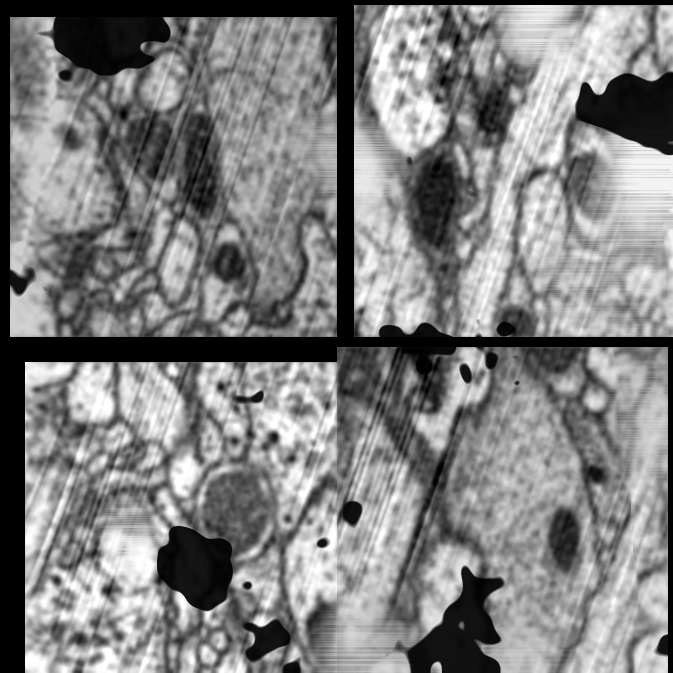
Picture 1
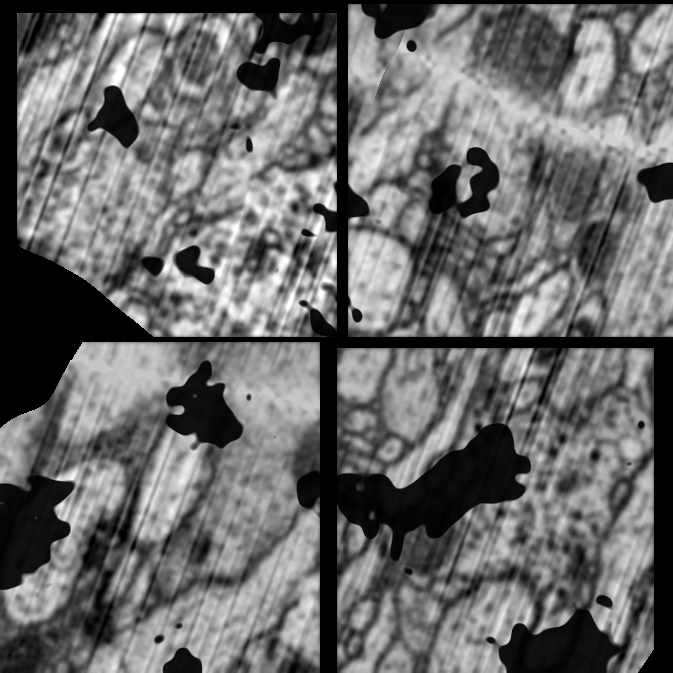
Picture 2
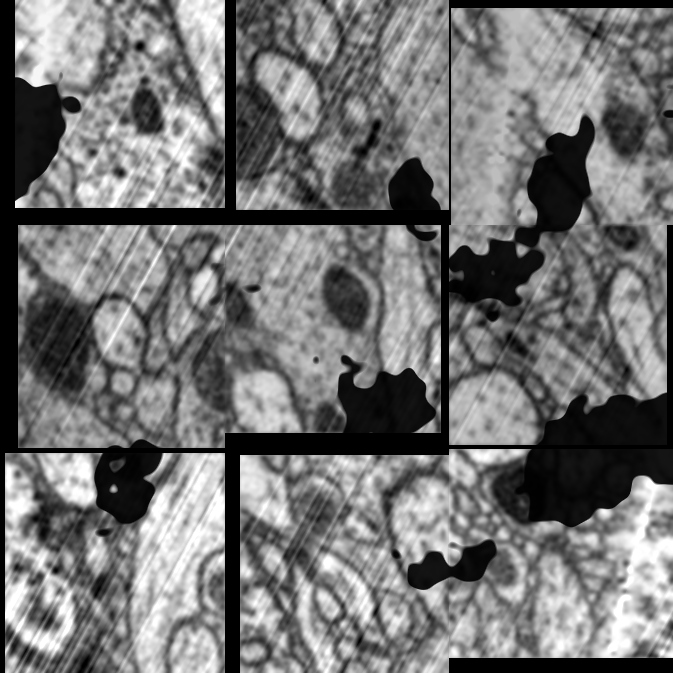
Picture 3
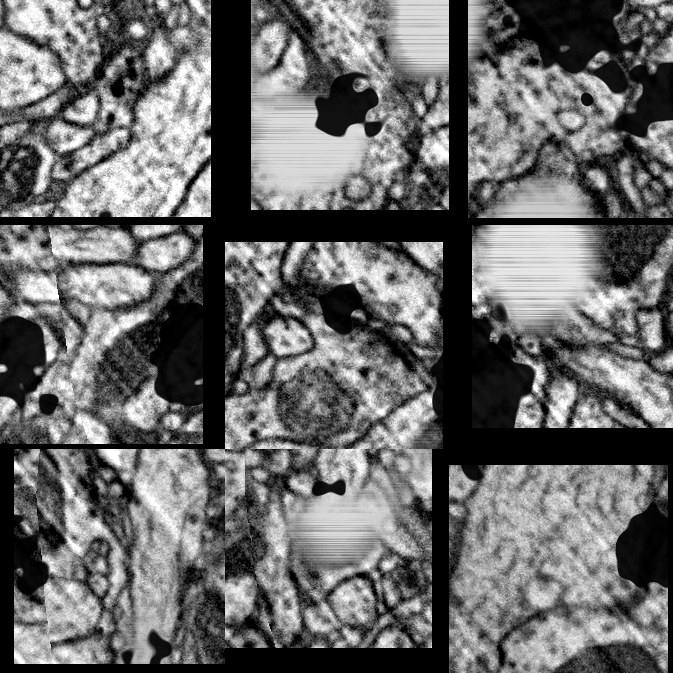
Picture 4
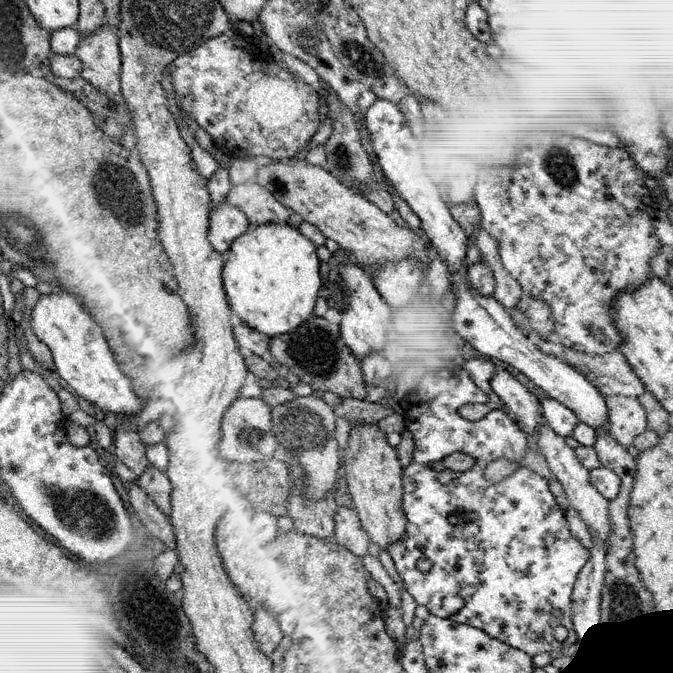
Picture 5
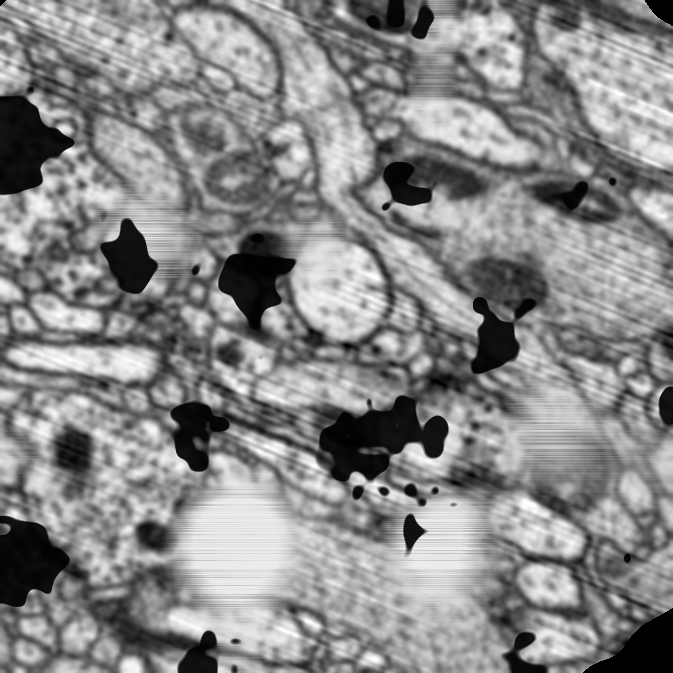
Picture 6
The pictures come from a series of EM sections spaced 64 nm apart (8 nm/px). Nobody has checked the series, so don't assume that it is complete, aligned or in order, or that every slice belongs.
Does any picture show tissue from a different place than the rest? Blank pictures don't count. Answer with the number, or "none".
4

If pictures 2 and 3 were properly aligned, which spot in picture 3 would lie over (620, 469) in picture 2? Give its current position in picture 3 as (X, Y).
(170, 65)

